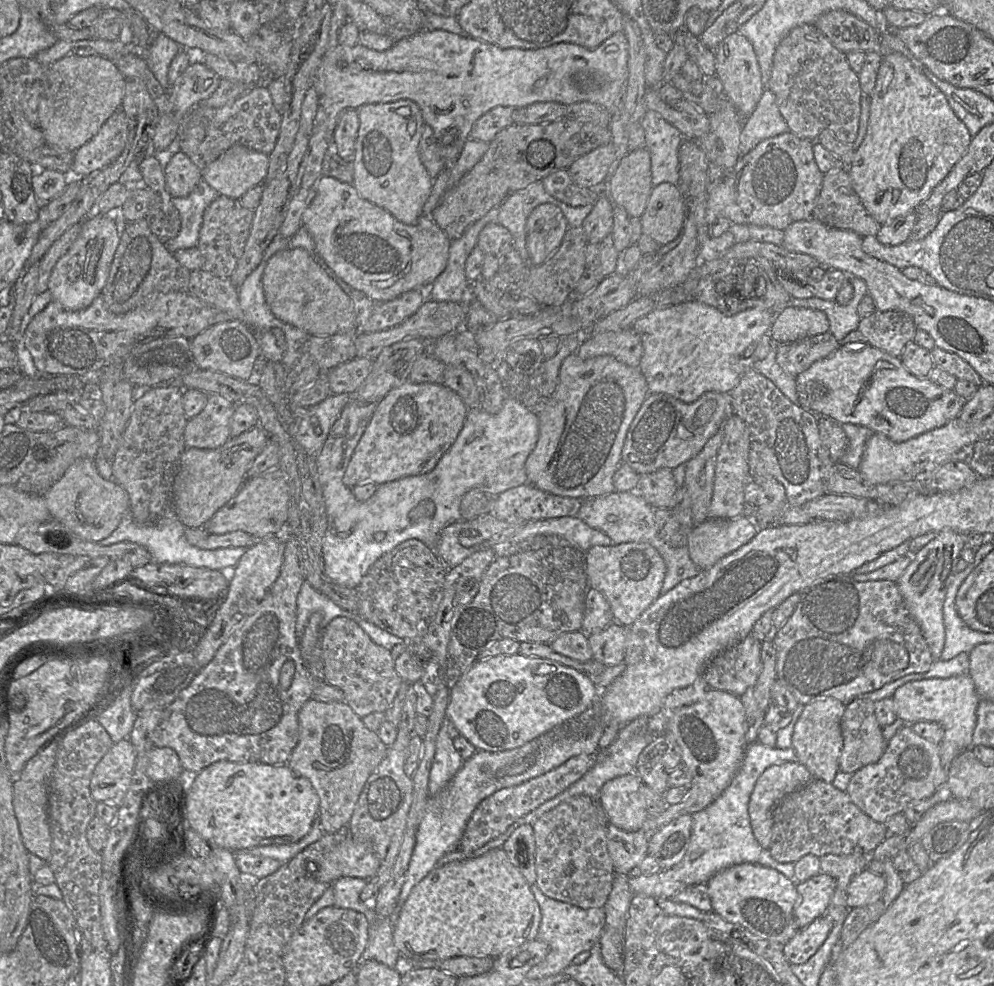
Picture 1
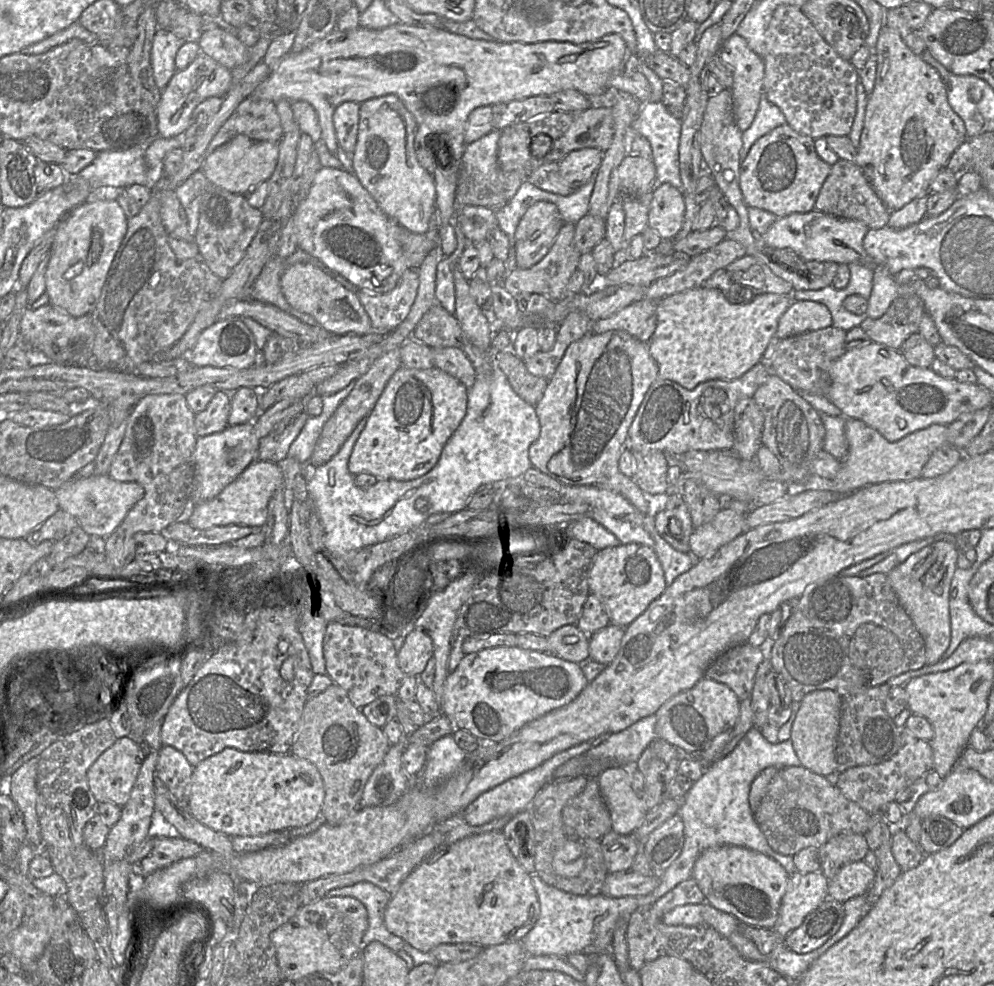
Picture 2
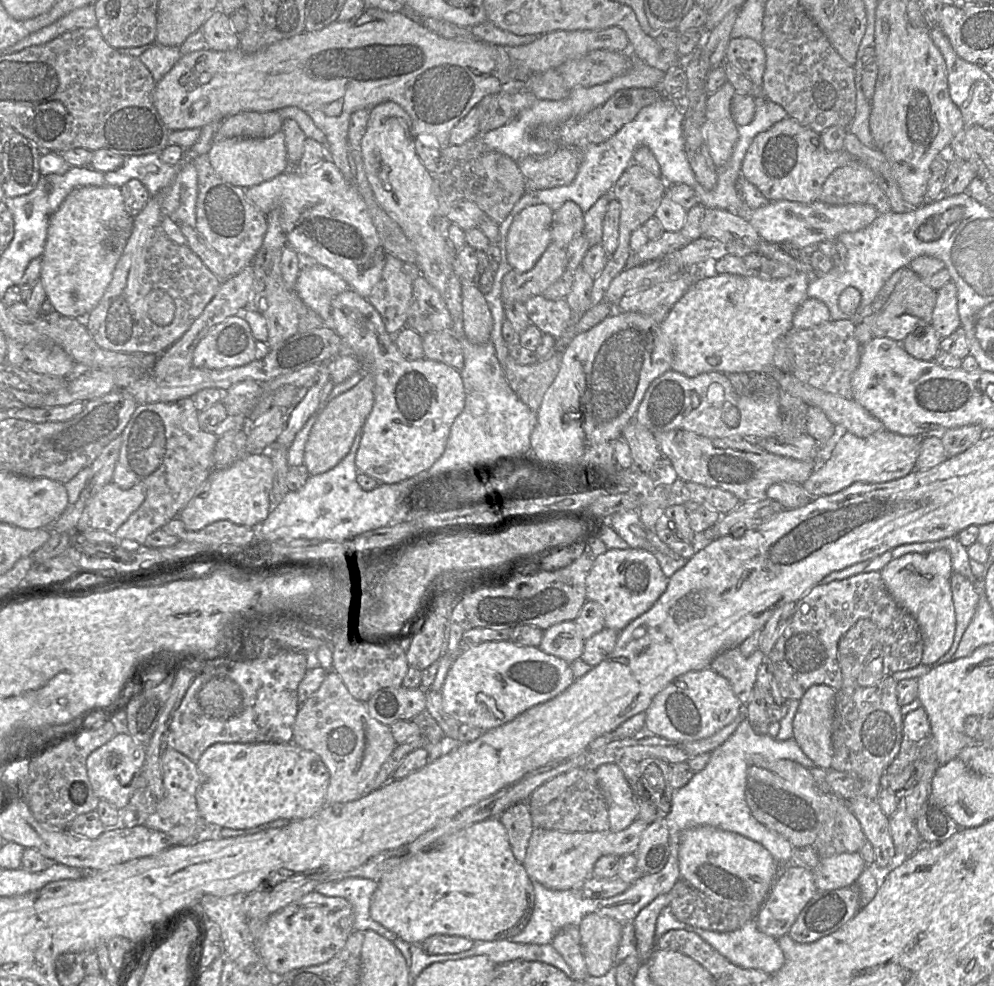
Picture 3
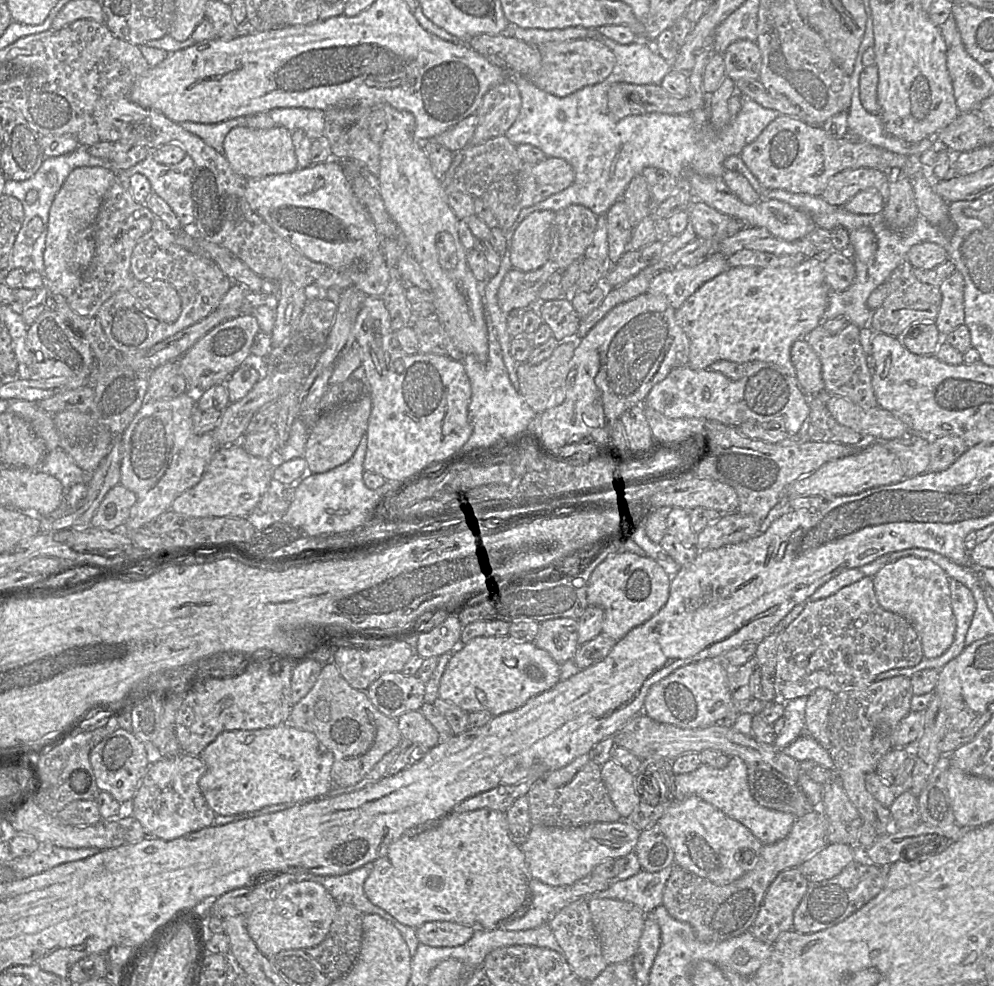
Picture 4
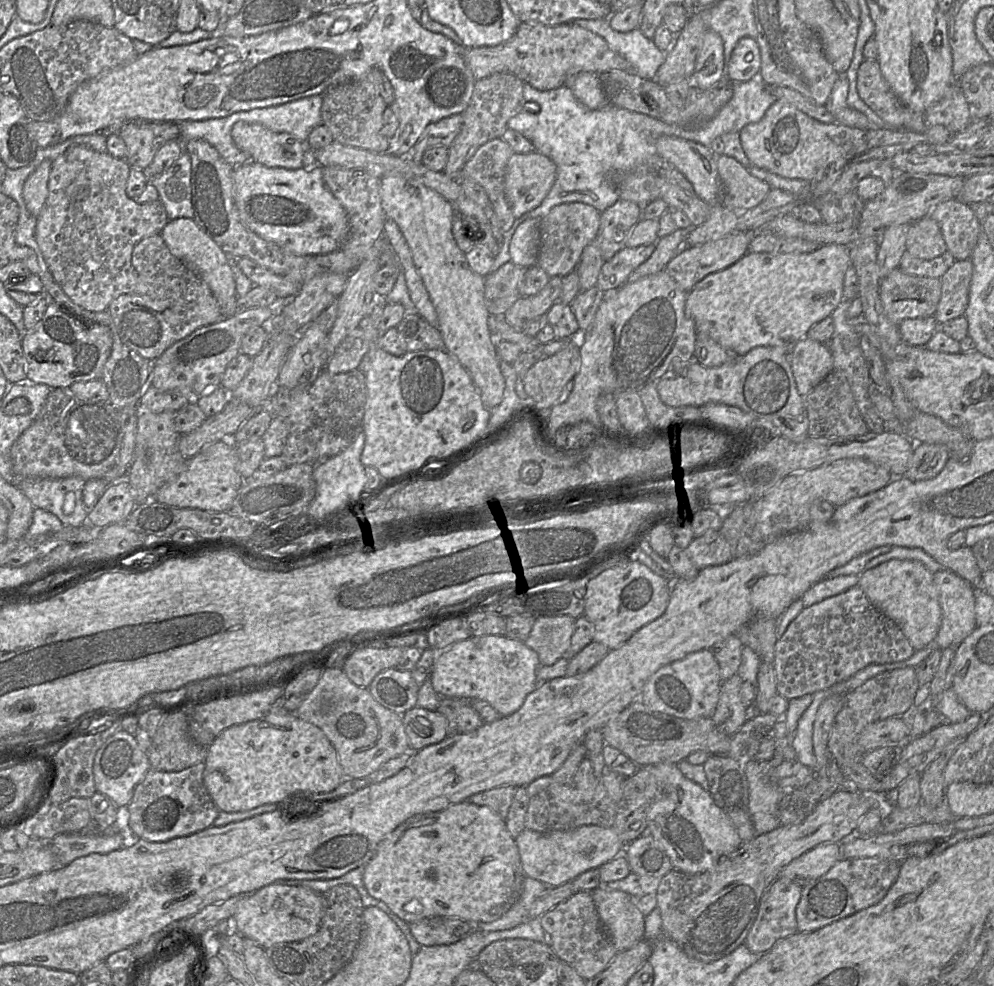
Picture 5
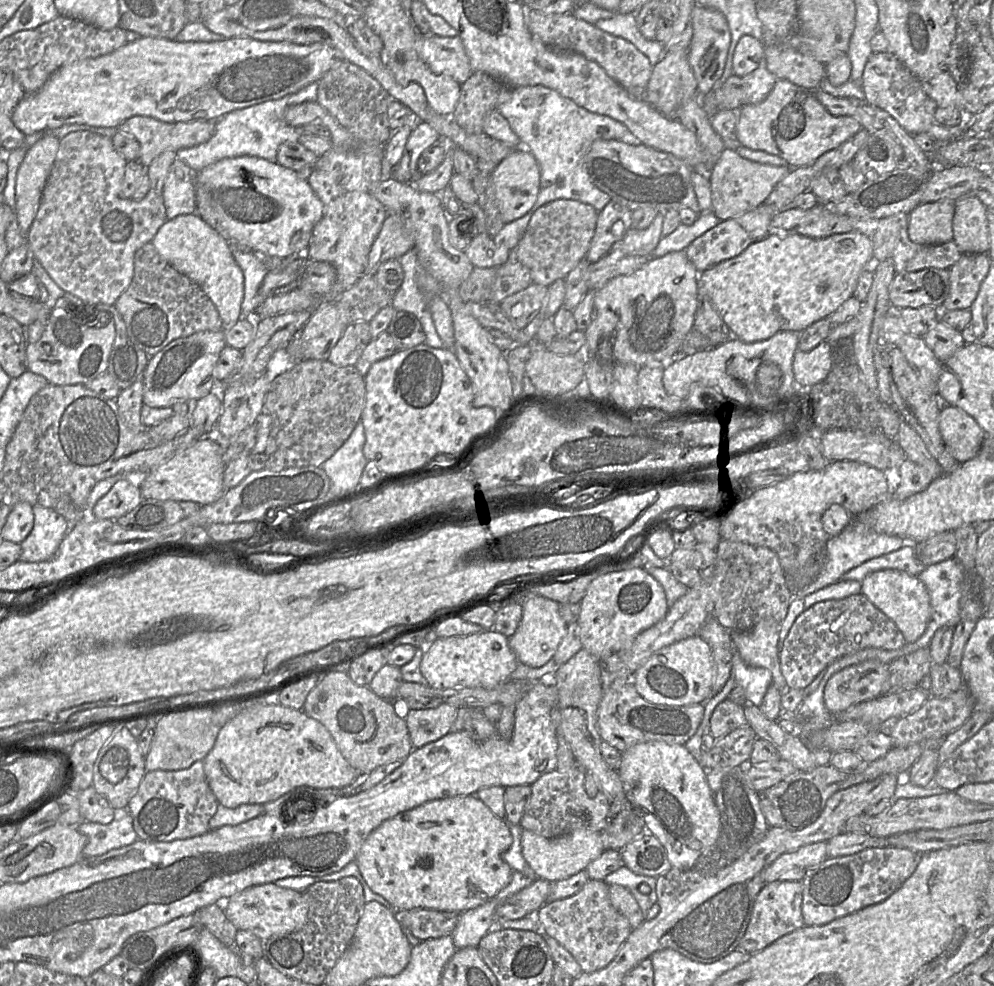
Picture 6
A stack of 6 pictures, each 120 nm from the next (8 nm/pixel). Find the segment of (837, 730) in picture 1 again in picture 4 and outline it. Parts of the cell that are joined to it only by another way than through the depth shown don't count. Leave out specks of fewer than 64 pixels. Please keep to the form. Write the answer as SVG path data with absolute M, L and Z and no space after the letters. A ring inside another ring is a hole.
M817 688L808 697L805 707L805 733L824 749L830 750L830 709L835 694L827 688Z

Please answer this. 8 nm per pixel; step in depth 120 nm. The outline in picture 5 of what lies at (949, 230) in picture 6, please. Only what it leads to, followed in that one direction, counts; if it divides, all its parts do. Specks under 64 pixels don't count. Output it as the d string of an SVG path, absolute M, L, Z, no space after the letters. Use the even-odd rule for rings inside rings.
M929 215L910 224L906 239L906 251L912 256L930 260L947 250L938 223Z

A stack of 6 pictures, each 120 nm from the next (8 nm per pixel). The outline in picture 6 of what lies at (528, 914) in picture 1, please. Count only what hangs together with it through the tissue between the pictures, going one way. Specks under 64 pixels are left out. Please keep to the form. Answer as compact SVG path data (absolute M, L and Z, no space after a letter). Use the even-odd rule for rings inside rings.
M461 795L431 800L411 810L399 813L393 818L385 820L365 839L354 861L357 863L360 874L368 887L401 911L426 908L440 912L463 913L483 905L509 884L513 870L503 860L503 854L509 849L512 841L513 837L509 830L509 824L505 819L500 819L495 816L476 795Z

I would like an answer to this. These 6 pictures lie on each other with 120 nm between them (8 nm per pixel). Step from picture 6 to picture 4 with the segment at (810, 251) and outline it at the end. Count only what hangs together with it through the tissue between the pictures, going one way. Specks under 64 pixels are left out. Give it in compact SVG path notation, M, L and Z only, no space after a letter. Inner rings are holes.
M823 256L810 257L801 264L793 267L729 267L723 273L700 285L675 312L675 320L677 324L683 329L690 340L688 366L694 370L698 370L708 368L719 360L728 360L741 364L753 361L763 361L783 367L791 377L796 378L796 371L791 360L791 347L797 339L805 338L807 334L821 325L824 320L825 311L828 307L829 292L830 288L825 281L825 274L823 270Z

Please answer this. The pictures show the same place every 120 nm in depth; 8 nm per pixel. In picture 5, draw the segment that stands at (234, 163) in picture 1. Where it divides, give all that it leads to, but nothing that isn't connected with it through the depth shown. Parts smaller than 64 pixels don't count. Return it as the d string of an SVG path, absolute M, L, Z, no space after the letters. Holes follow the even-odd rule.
M237 122L231 136L235 145L249 155L250 161L287 170L303 166L305 143L289 133L275 132L257 123Z

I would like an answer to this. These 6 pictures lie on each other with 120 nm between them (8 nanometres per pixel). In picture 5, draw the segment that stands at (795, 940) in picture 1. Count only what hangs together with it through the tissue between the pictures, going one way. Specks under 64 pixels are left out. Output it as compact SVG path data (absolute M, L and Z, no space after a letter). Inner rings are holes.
M841 858L821 877L802 888L796 907L797 932L813 932L880 902L896 881L901 862L871 858Z

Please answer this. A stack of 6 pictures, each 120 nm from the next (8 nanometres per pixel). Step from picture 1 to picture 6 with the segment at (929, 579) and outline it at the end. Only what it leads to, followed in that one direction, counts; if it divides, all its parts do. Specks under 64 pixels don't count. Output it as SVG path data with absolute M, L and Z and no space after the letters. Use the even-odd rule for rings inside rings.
M898 570L878 571L864 579L862 593L895 623L907 643L916 642L924 634L931 618L930 594L917 576Z

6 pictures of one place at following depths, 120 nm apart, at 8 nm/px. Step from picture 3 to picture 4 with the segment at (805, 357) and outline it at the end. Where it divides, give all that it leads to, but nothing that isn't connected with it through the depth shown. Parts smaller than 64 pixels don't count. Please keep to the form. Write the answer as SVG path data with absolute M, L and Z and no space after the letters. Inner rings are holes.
M848 323L840 332L832 334L819 325L805 339L821 361L824 389L867 410L877 407L878 404L872 387L871 370L860 344L859 331L856 325Z

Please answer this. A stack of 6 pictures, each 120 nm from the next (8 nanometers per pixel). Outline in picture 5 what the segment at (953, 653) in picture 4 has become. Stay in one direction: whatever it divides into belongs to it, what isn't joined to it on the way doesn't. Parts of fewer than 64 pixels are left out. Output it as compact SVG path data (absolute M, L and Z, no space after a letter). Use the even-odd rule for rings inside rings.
M945 568L944 570L935 572L933 574L934 581L938 587L939 592L939 601L942 609L942 622L940 629L936 638L930 642L926 647L921 650L916 651L915 653L907 660L894 662L894 663L902 663L905 662L905 667L916 667L918 666L925 658L927 658L934 650L944 650L951 646L959 646L959 644L969 635L971 634L977 627L976 623L976 614L975 614L975 588L972 586L970 582L966 579L962 578L955 572Z

